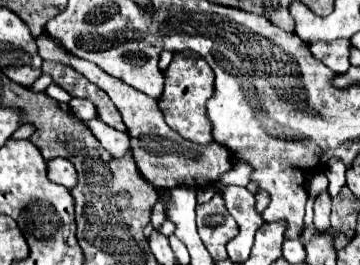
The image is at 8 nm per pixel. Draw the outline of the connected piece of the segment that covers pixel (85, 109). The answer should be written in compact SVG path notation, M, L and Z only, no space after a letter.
M71 99L67 105L71 105L71 109L75 109L79 119L87 119L89 121L89 119L97 117L97 111L95 111L93 103L87 101L87 99Z

